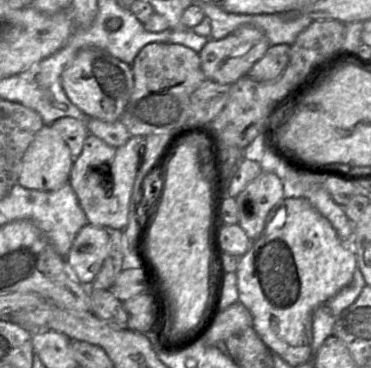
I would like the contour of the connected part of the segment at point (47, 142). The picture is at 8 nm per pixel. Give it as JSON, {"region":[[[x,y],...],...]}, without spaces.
{"region":[[[44,125],[26,149],[17,183],[27,189],[54,191],[69,180],[70,149],[51,125]]]}

